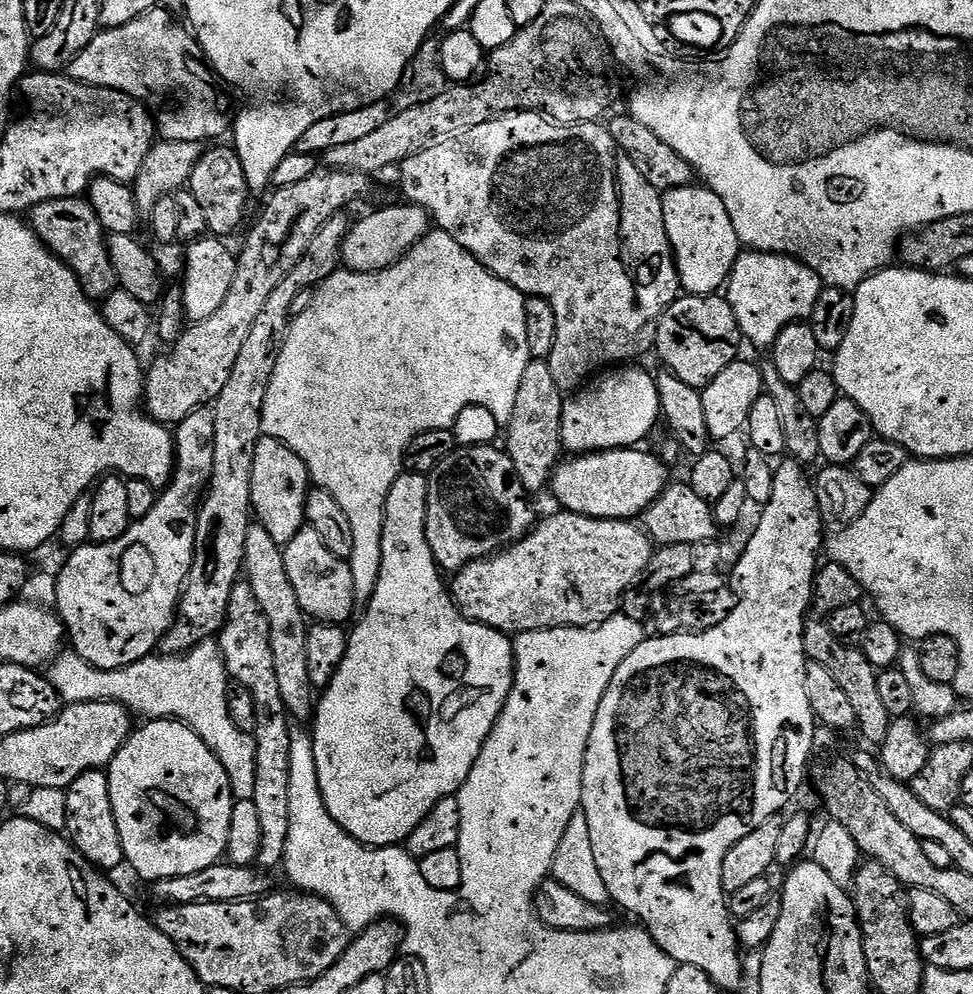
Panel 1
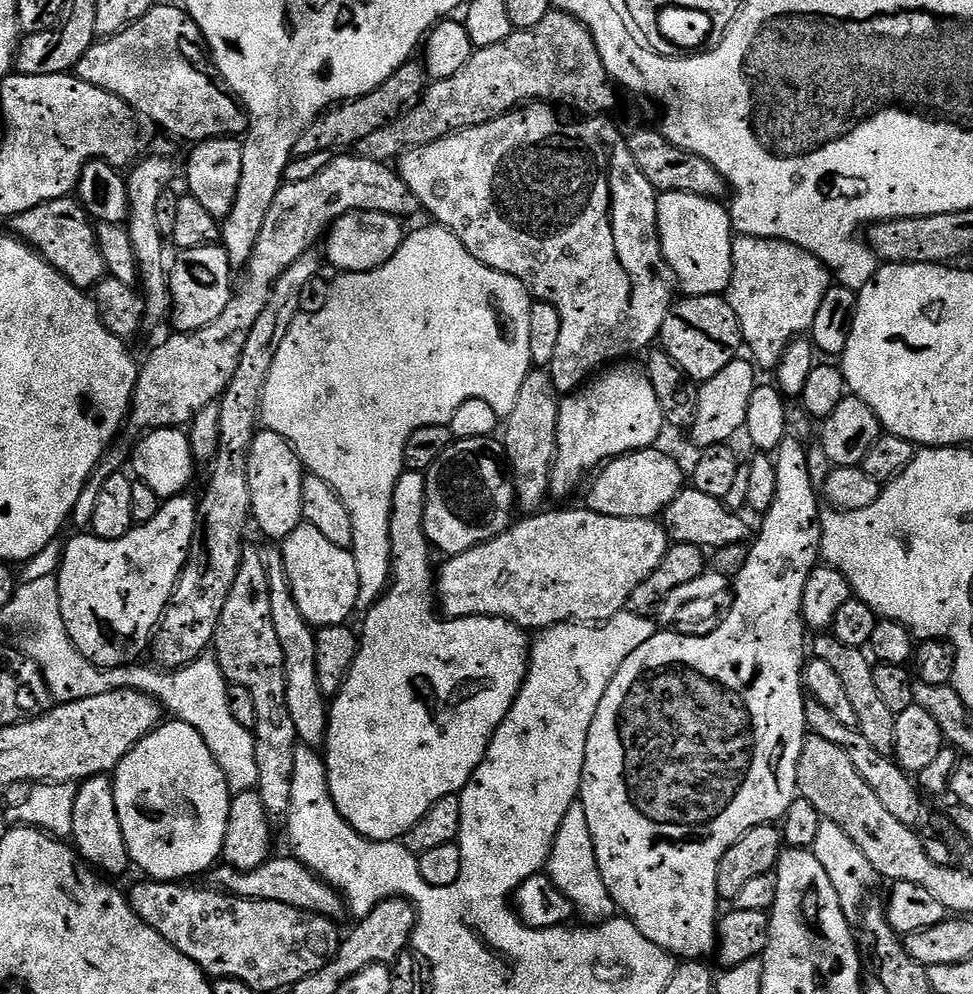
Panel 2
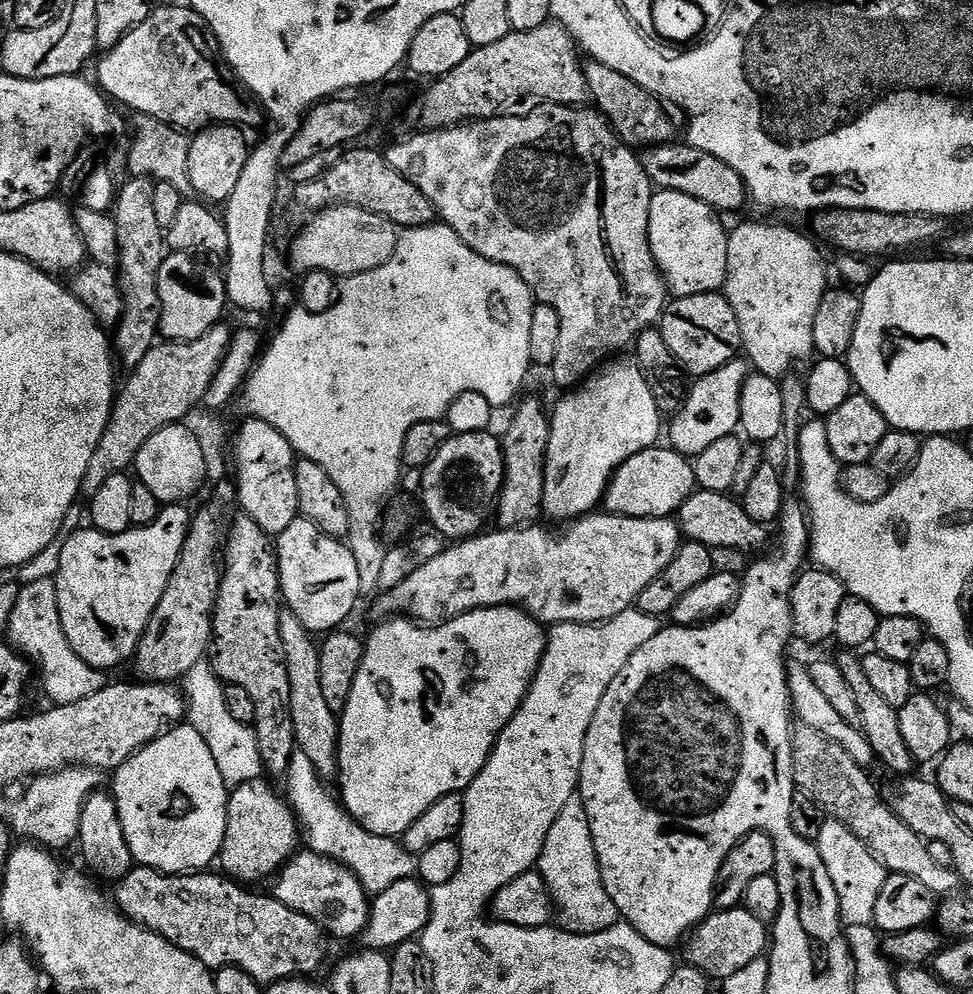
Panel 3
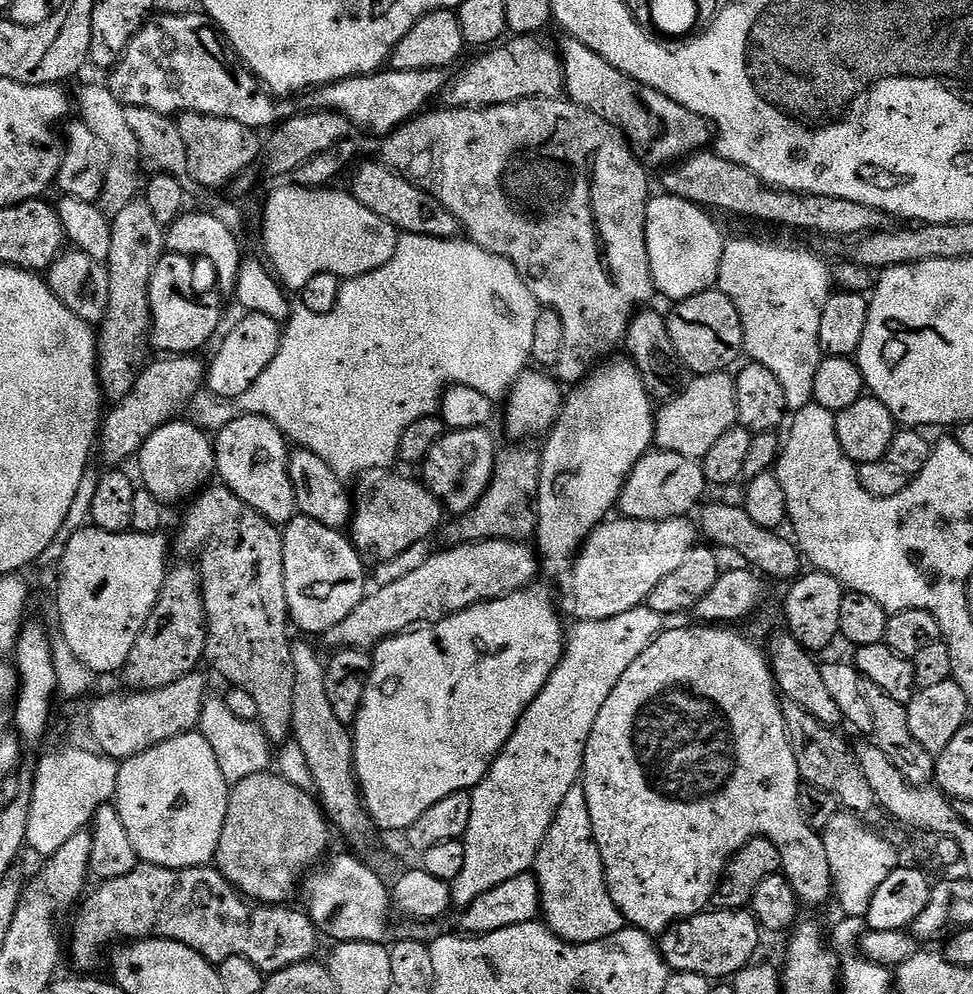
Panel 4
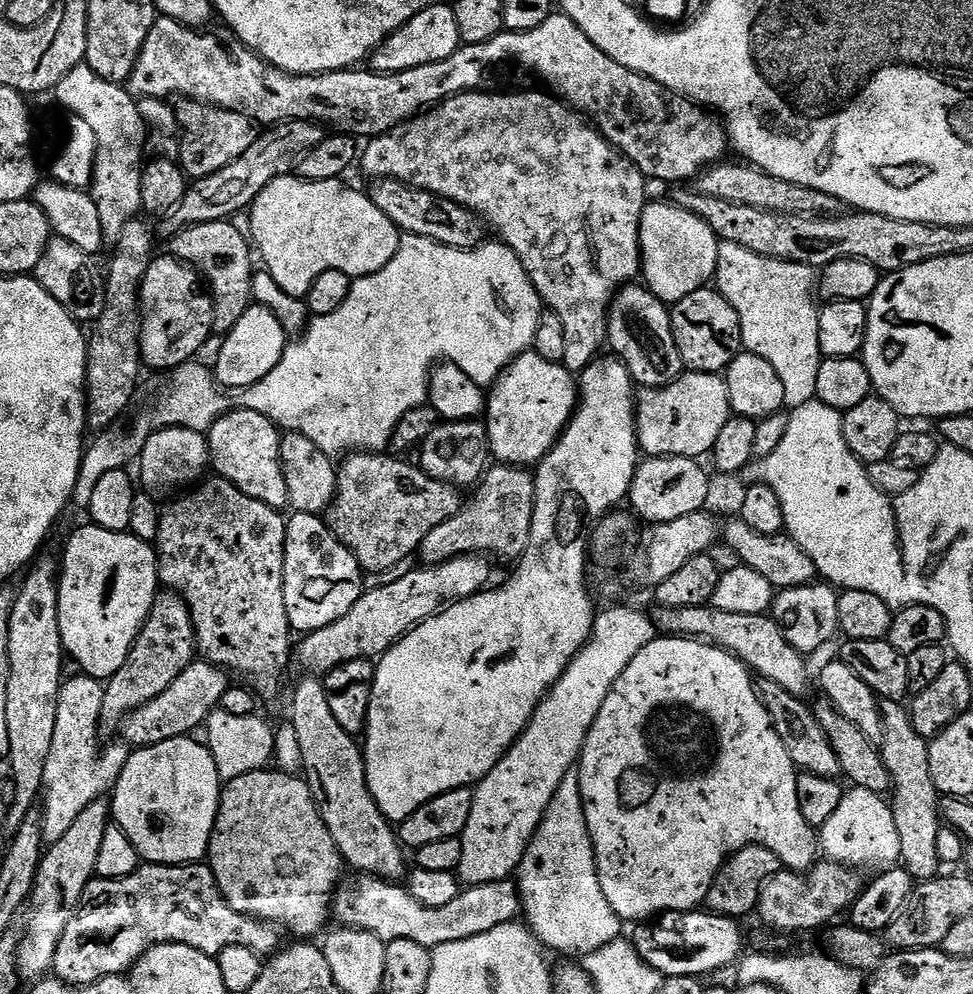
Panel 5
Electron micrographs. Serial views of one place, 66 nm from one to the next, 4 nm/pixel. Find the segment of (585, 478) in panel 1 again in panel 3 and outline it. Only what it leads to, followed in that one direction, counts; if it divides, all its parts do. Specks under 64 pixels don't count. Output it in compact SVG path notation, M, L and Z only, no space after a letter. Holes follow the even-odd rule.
M653 446L634 454L608 482L602 508L605 513L626 518L672 518L679 513L682 502L697 491L692 460L671 446Z

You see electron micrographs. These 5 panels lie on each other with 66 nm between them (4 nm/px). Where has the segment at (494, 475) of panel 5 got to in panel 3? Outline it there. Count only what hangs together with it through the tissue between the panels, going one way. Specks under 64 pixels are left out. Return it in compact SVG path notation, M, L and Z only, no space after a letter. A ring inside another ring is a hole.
M521 399L515 405L516 413L508 424L508 433L503 433L504 487L494 505L494 520L500 528L523 528L537 523L544 510L544 487L546 486L546 454L552 433L549 413L544 412L540 400Z

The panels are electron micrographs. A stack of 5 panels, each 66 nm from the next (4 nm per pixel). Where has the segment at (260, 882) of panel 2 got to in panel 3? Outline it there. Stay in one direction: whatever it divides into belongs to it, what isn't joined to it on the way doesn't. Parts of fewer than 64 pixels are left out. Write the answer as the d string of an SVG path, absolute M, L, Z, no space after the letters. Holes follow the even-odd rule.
M311 850L297 851L296 855L276 873L274 883L271 885L270 895L282 906L290 906L298 914L306 914L329 937L337 936L340 940L348 940L351 936L359 937L368 925L368 909L370 907L370 894L362 886L362 882L349 870L346 865L329 856L320 856Z

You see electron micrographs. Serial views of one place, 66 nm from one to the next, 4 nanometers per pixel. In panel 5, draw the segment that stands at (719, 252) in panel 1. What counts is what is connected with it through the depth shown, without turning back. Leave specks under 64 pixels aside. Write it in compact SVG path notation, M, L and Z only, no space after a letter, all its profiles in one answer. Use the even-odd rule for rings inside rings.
M675 202L645 203L640 219L640 266L643 283L669 306L682 302L694 290L713 283L721 241L698 214L682 210Z

